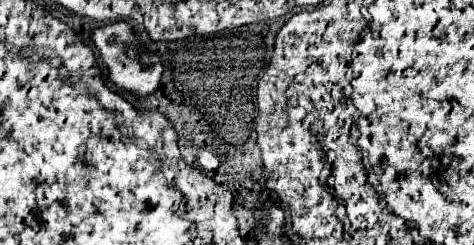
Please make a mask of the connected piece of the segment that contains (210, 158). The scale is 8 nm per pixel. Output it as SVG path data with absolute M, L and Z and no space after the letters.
M194 147L194 153L196 153L196 165L204 171L214 171L220 165L218 157L206 147Z

